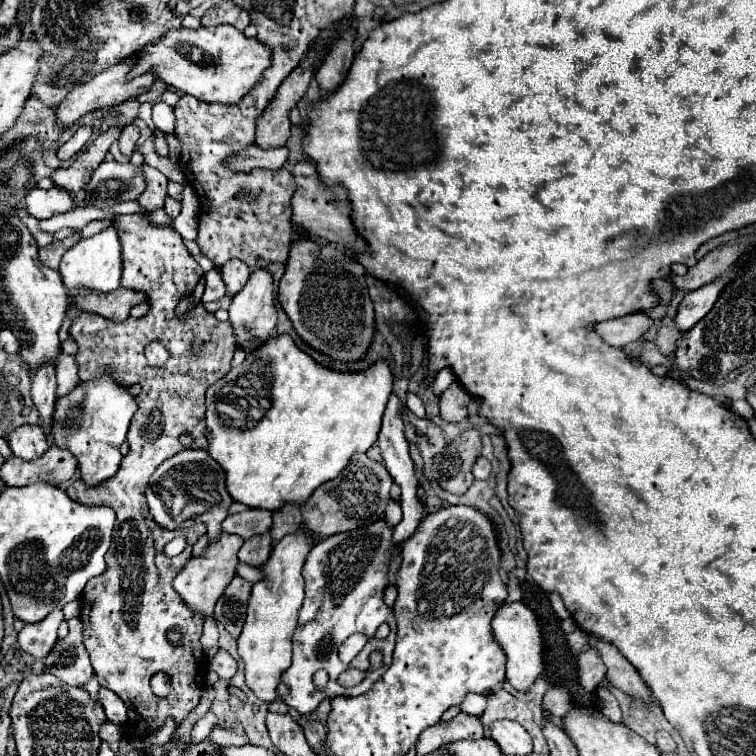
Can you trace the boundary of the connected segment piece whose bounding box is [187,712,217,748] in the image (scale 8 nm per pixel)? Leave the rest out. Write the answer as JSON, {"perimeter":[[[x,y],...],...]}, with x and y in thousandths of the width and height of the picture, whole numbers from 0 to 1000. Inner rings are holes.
{"perimeter":[[[274,942],[261,958],[258,958],[258,963],[254,964],[254,983],[247,988],[250,989],[255,984],[261,984],[266,976],[276,976],[276,971],[279,971],[279,966],[287,960],[287,947],[282,944],[282,942]]]}

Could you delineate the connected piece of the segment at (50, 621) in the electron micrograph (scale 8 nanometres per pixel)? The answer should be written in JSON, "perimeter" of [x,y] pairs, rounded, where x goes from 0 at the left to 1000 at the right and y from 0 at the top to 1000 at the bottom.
{"perimeter":[[[70,807],[70,812],[65,812],[60,820],[46,825],[33,825],[22,841],[25,854],[46,870],[60,870],[75,849],[75,831],[83,820],[86,820],[83,810]]]}

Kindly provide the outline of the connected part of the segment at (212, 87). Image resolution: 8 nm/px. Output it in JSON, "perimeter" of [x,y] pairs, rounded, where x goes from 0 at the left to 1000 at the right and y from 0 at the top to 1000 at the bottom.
{"perimeter":[[[266,34],[261,40],[234,37],[218,42],[208,56],[192,58],[179,74],[181,82],[168,103],[181,103],[200,95],[208,106],[224,116],[258,127],[269,135],[308,138],[319,132],[329,116],[335,116],[345,98],[356,90],[358,66],[345,61],[340,50],[324,50],[313,37],[295,34]]]}

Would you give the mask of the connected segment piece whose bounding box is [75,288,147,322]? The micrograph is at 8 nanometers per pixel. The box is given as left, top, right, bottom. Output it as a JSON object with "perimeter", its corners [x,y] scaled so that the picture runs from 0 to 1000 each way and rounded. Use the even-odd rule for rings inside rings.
{"perimeter":[[[155,381],[149,389],[112,389],[107,399],[102,399],[99,410],[115,410],[123,415],[131,415],[149,426],[163,426],[171,421],[171,410],[187,399],[194,399],[192,386],[171,384],[171,381]]]}

